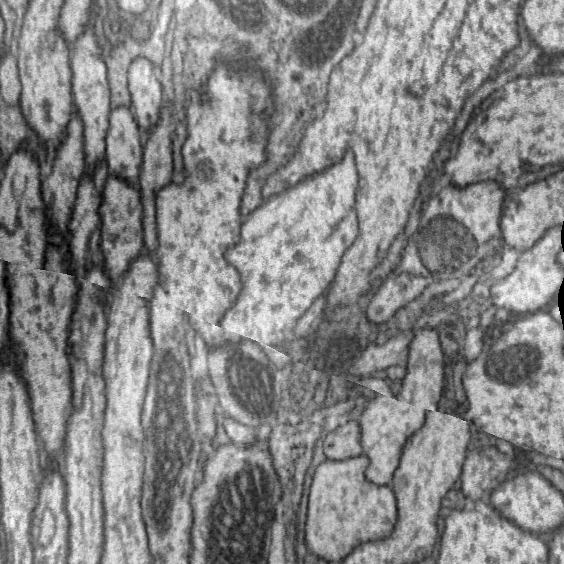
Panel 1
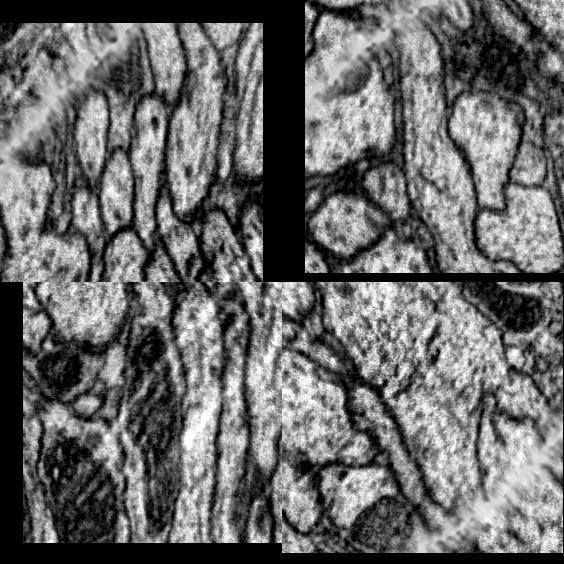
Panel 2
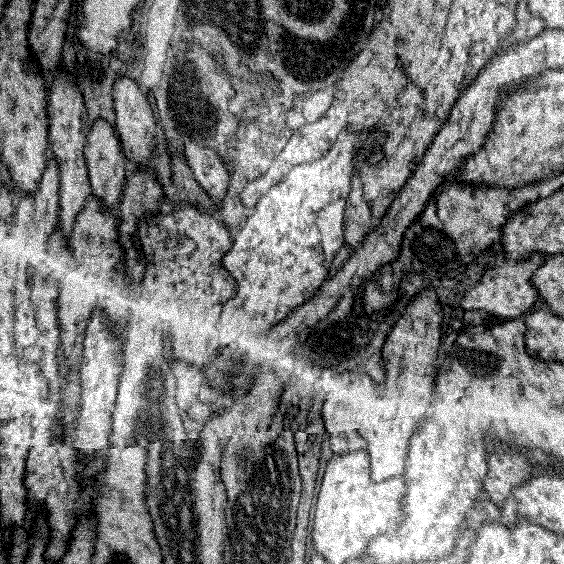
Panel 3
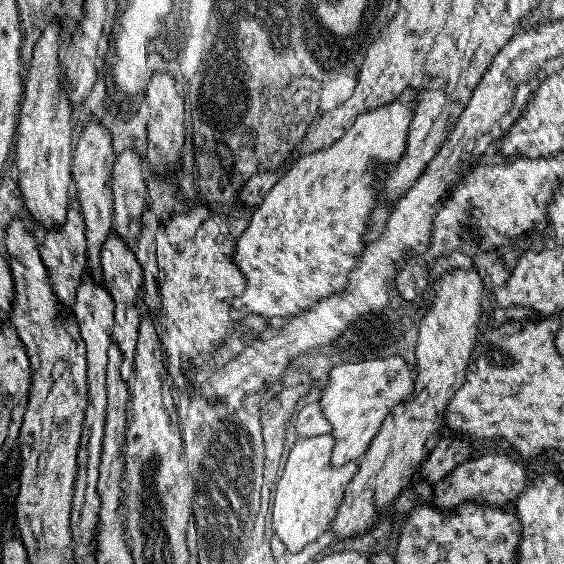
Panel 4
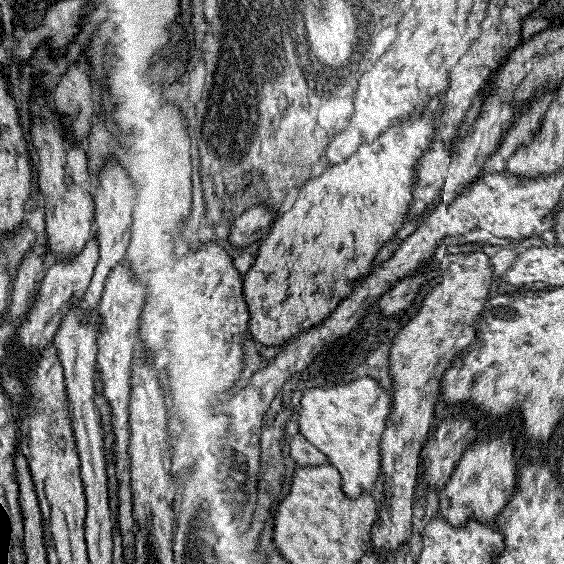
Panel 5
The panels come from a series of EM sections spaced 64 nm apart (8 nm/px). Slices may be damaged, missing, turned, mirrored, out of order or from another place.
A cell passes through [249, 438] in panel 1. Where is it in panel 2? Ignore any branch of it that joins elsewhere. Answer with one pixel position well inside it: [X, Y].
[88, 404]

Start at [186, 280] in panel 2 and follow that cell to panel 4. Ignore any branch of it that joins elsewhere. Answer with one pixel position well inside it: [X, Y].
[65, 261]

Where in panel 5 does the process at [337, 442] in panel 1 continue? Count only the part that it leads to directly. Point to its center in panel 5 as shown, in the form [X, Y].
[305, 454]

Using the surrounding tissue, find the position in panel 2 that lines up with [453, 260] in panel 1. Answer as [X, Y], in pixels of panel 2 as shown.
[376, 543]

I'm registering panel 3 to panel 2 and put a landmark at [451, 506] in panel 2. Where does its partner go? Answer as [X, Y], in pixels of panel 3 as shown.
[368, 232]

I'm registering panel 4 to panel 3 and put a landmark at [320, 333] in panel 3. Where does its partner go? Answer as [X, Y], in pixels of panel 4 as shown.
[358, 325]

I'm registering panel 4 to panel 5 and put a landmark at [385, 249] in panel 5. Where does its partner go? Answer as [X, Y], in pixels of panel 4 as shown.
[379, 219]

